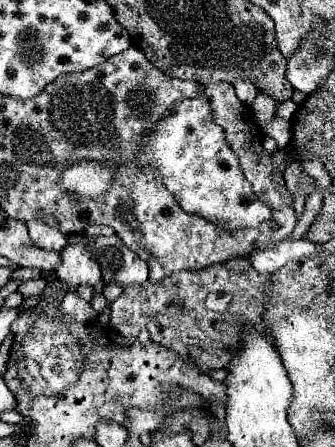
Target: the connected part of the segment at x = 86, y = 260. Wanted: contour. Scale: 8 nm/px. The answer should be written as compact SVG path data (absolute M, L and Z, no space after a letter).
M84 238L82 244L62 250L62 266L56 270L56 278L70 290L76 290L80 284L94 288L100 282L100 266L94 262L88 242L92 240Z

